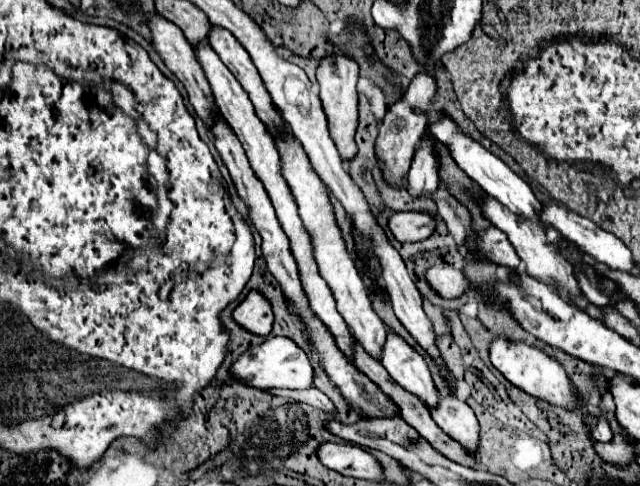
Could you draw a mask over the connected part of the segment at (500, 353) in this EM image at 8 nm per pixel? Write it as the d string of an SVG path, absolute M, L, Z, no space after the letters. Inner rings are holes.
M498 335L490 343L490 361L520 391L524 391L524 393L528 393L528 395L532 395L536 399L542 399L542 401L546 401L550 405L562 407L566 411L580 411L582 413L582 423L584 423L584 427L586 427L592 441L610 443L614 439L614 431L610 429L610 423L602 415L600 407L596 403L592 403L592 401L584 401L582 395L576 391L574 383L570 381L570 377L566 375L564 367L554 357L544 353L542 349L538 349L538 347L526 343L526 341L510 341L504 335ZM586 417L594 417L596 423L586 425Z

